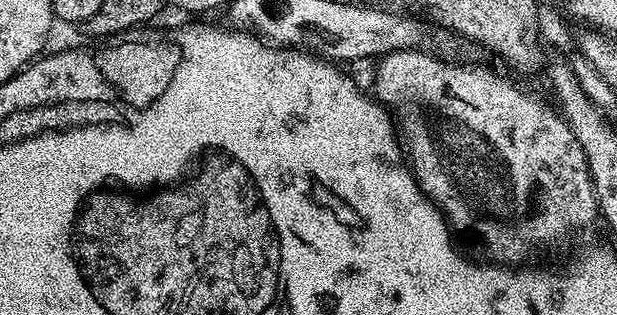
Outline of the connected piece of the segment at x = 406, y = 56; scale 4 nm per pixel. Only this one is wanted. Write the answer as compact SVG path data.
M427 49L418 51L394 51L382 56L375 68L373 80L373 95L391 112L396 124L398 134L401 136L402 146L405 148L406 158L409 160L411 172L419 183L419 188L427 194L427 198L443 212L447 226L461 240L462 246L472 251L470 254L476 260L487 265L527 265L538 251L546 247L559 247L562 243L570 241L574 235L587 231L594 225L595 219L600 218L599 203L595 200L595 186L589 173L589 165L585 157L585 149L581 141L569 129L562 115L551 111L539 99L534 99L527 91L522 91L515 83L502 79L495 71L487 67L462 67L459 63L446 63L443 57Z

